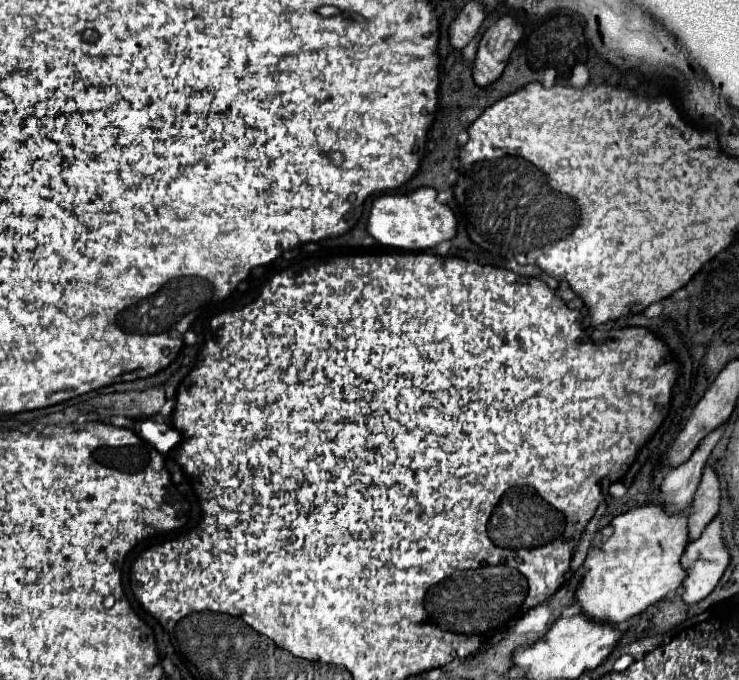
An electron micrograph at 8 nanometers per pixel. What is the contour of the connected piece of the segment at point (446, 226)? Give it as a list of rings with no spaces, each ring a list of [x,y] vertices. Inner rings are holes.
[[[418,188],[408,194],[382,194],[372,202],[368,216],[368,232],[384,246],[402,250],[428,250],[440,242],[452,240],[458,230],[458,220],[448,204],[438,202],[434,188]]]

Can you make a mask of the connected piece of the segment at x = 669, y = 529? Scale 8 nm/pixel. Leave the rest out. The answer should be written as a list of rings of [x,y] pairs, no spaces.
[[[660,504],[632,508],[616,516],[612,526],[614,534],[606,542],[600,534],[594,536],[584,560],[588,574],[576,592],[576,602],[586,616],[618,624],[642,614],[650,604],[660,602],[682,586],[682,580],[686,580],[686,568],[682,568],[680,558],[682,552],[686,552],[684,548],[690,542],[690,536],[686,514],[678,512],[678,516],[670,516]]]

